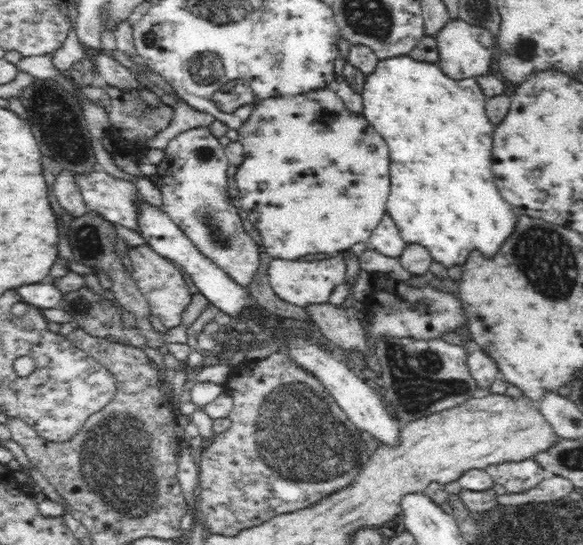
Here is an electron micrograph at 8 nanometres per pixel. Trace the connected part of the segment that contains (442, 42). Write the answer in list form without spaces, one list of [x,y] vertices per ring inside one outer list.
[[[459,18],[449,21],[434,35],[437,41],[438,67],[453,80],[463,80],[491,73],[491,58],[495,50],[495,37],[486,28],[473,26]]]

